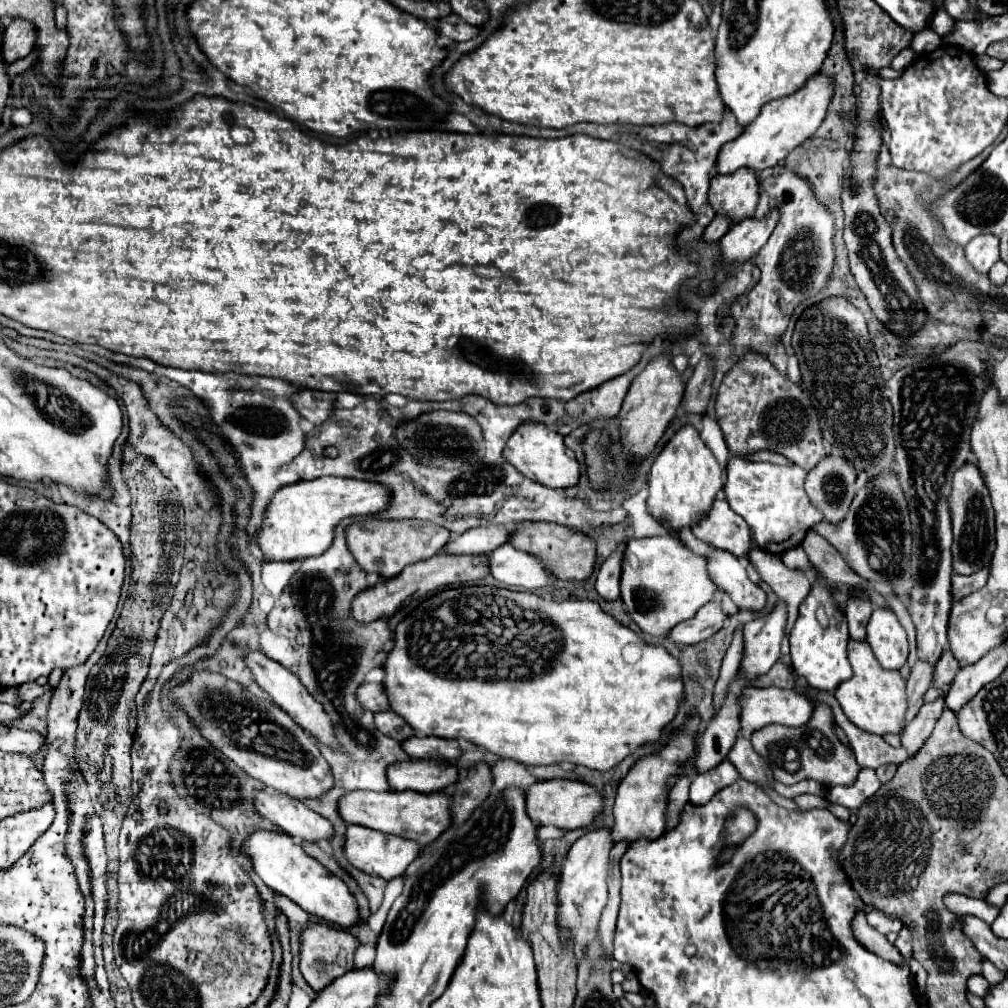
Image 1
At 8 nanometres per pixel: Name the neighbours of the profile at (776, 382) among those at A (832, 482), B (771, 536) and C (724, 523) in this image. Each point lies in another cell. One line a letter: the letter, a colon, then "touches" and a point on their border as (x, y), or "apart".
A: touches (818, 464)
B: touches (799, 466)
C: apart

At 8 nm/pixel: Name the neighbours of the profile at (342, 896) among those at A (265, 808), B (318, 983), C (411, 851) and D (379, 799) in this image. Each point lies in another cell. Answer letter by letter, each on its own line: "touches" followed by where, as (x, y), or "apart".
A: touches (290, 836)
B: touches (341, 928)
C: apart
D: apart

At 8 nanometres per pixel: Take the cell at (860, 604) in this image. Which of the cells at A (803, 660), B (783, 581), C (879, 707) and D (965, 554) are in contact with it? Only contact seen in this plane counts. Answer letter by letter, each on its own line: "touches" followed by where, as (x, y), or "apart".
A: touches (847, 625)
B: apart
C: touches (858, 640)
D: apart

